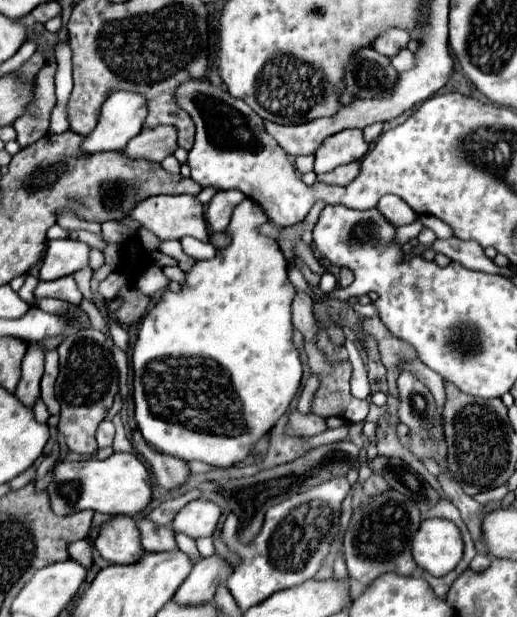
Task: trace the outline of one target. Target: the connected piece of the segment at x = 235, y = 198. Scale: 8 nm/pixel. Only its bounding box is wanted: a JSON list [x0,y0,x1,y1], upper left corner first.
[207,191,245,231]

